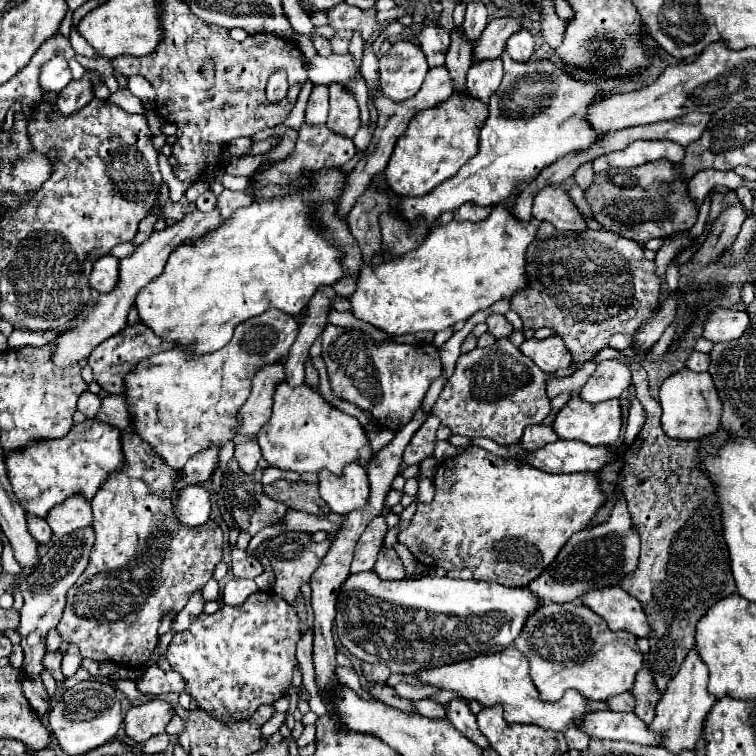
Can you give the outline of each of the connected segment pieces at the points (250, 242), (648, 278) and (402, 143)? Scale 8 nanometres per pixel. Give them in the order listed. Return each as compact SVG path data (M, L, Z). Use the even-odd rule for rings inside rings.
M338 167L320 169L318 173L306 171L306 177L310 183L304 189L290 191L288 195L276 199L254 201L252 205L234 211L234 215L214 233L182 243L178 249L174 249L166 261L164 273L146 285L136 297L140 319L166 341L176 341L182 347L194 347L196 353L212 353L222 349L232 339L236 325L262 315L268 309L280 309L292 317L304 313L318 287L334 285L346 275L342 267L342 259L346 257L342 245L336 245L324 237L324 227L316 217L320 205L338 205L346 185L346 173Z
M540 223L536 239L528 247L526 263L530 283L526 289L514 295L510 309L520 315L524 329L554 329L554 333L566 341L566 347L574 357L574 369L586 361L592 361L600 349L608 347L612 335L638 333L638 329L646 325L660 303L660 279L656 275L656 263L644 257L644 251L638 243L618 237L612 231L586 229L584 233L562 233L550 223Z
M452 93L444 103L416 113L408 129L398 137L390 163L384 169L390 189L402 197L422 197L442 181L454 177L454 173L478 151L480 129L486 115L488 107L482 101L474 101L468 93Z

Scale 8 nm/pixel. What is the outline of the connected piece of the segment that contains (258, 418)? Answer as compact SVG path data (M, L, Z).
M274 363L262 367L252 379L252 393L240 409L240 435L256 435L258 429L270 419L272 413L272 393L278 383L284 381L284 365Z

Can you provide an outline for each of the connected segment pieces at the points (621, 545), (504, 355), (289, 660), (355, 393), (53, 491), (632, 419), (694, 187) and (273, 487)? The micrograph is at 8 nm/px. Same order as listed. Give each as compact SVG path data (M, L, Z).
M618 497L608 521L588 527L568 539L568 543L558 553L554 565L544 569L544 573L534 579L528 589L540 595L544 601L552 603L574 603L580 601L590 589L604 589L620 585L624 577L634 573L640 557L640 537L630 521L626 509L626 499Z
M498 339L490 347L476 347L460 355L456 371L446 381L432 413L440 417L442 425L448 427L452 435L488 437L500 445L514 445L524 427L542 423L550 413L550 399L546 395L546 381L550 377L564 377L564 369L542 373L542 369L514 347L510 339Z
M258 591L242 605L224 603L212 615L200 613L186 631L172 637L166 659L172 671L184 677L186 691L200 709L218 721L242 721L260 705L272 705L286 695L300 635L292 605L272 591Z
M326 325L322 333L322 357L328 367L332 391L364 411L370 411L374 419L398 431L404 427L418 407L434 379L440 377L440 361L434 361L434 345L404 345L404 343L376 343L362 331L350 331L336 325Z
M86 419L70 429L66 437L54 441L32 441L26 449L4 453L6 471L18 503L28 515L46 517L46 513L74 493L84 493L90 501L106 477L122 465L120 429L98 419Z
M634 397L632 399L632 411L628 417L628 427L626 427L626 441L624 441L626 445L630 445L636 439L636 435L640 433L640 429L644 425L644 419L646 419L646 413L644 413L640 401Z
M702 169L702 171L696 171L694 177L688 181L688 187L690 187L690 195L692 199L700 205L706 197L706 193L710 193L712 189L716 187L730 187L730 189L738 189L742 185L746 185L748 189L754 187L752 181L746 181L742 177L738 177L734 171L716 171L716 169Z
M276 481L270 485L264 485L264 493L270 499L288 505L290 509L298 509L304 513L326 515L330 511L330 507L322 501L322 497L318 493L318 485L310 485L304 481L300 481L300 483Z

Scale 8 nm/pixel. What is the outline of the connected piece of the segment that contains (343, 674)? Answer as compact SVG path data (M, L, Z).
M351 666L336 667L336 674L340 677L340 681L348 685L358 696L367 701L375 701L376 699L371 696L365 689L360 687L359 675Z

